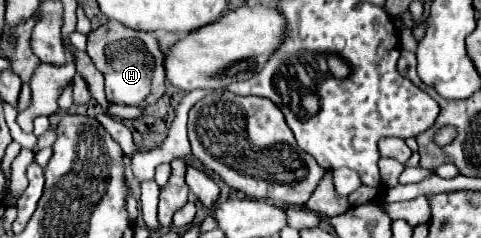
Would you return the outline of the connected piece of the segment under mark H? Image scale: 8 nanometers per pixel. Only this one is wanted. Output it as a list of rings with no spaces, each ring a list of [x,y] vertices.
[[[108,20],[106,24],[102,24],[100,28],[88,34],[86,54],[92,58],[96,68],[104,74],[108,102],[146,108],[154,104],[166,90],[164,66],[162,66],[164,54],[150,32],[138,32],[126,28],[116,20]]]

